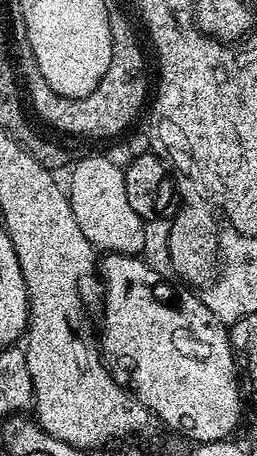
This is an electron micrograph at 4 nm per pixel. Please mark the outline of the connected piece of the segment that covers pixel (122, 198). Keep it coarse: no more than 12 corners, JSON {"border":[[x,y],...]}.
{"border":[[75,159],[68,195],[84,238],[138,256],[146,224],[123,165]]}

